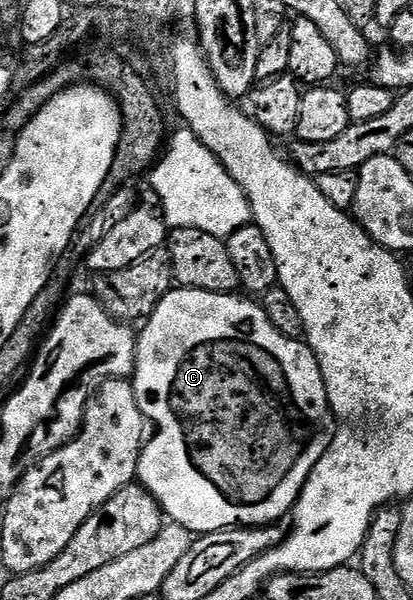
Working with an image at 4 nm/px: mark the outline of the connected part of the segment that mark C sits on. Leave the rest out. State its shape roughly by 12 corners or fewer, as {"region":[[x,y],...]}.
{"region":[[257,301],[137,335],[141,485],[191,535],[291,513],[332,411]]}

